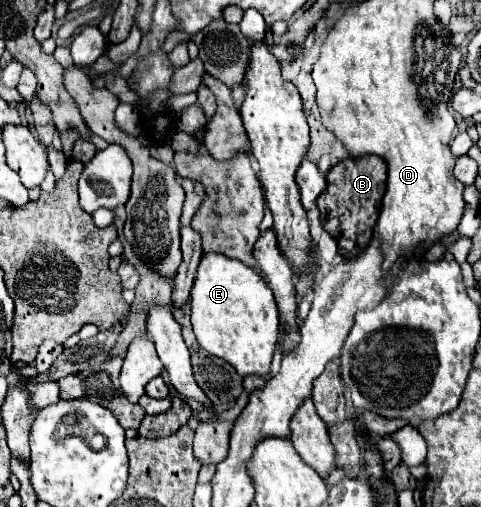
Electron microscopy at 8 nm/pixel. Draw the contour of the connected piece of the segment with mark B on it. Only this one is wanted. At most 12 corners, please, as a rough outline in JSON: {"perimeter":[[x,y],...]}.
{"perimeter":[[378,156],[326,174],[322,228],[342,258],[374,238],[386,192]]}

